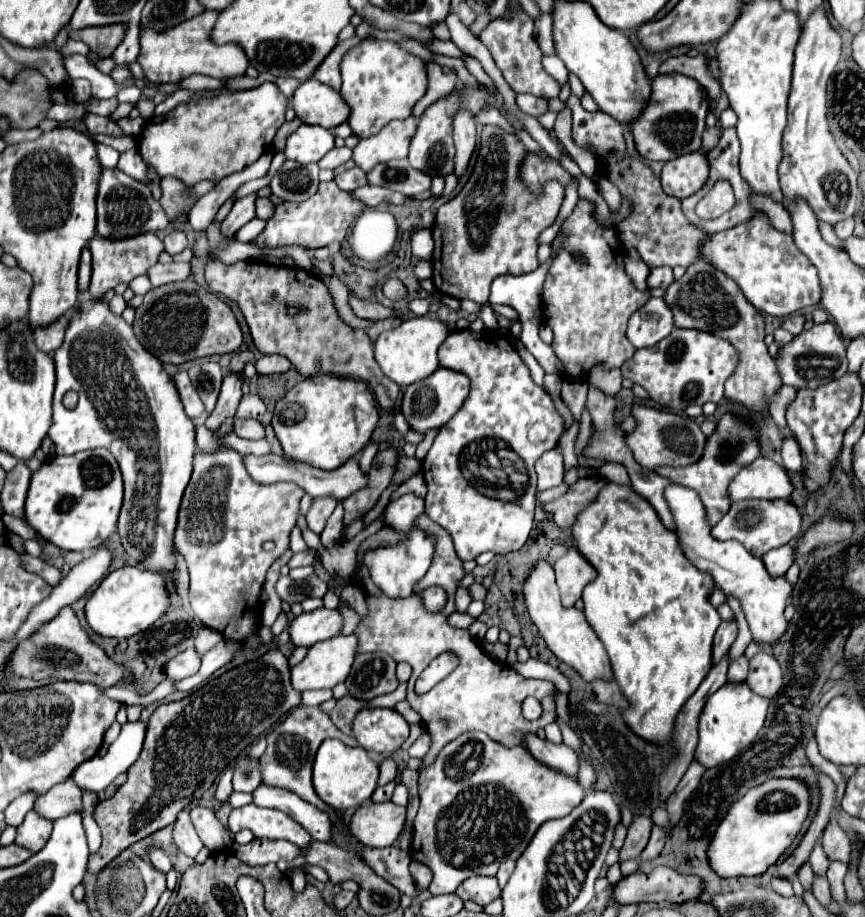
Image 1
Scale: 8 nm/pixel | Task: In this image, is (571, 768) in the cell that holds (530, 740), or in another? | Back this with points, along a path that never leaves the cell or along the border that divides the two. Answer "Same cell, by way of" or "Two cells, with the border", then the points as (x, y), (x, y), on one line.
Same cell, by way of (548, 756)

